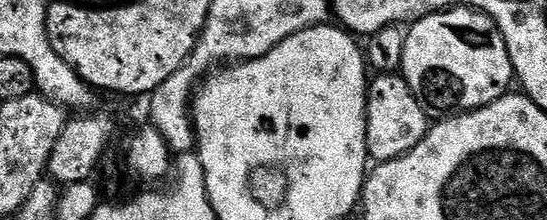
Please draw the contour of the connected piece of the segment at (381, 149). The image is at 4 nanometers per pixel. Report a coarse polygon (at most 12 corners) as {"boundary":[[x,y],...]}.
{"boundary":[[401,75],[366,95],[366,151],[400,159],[430,132],[427,106]]}

